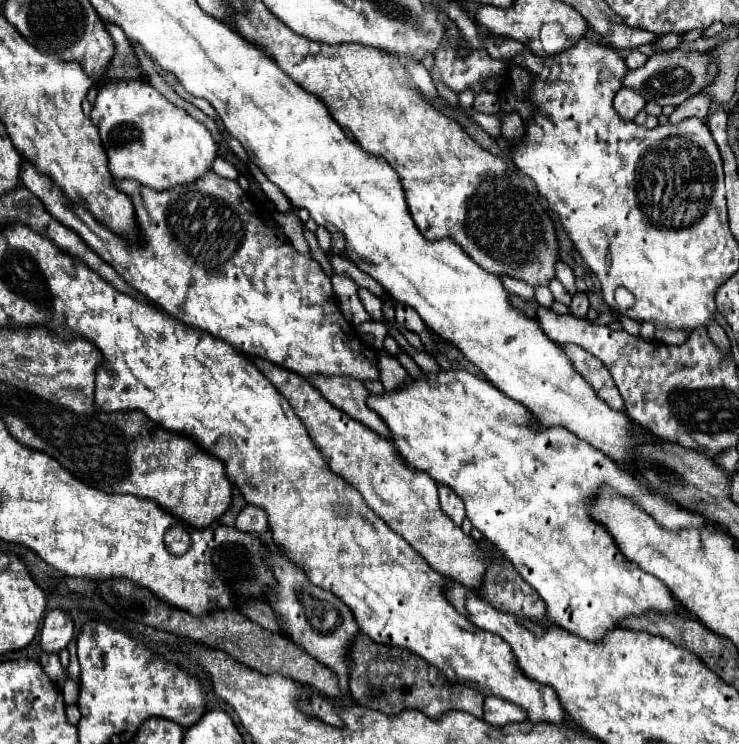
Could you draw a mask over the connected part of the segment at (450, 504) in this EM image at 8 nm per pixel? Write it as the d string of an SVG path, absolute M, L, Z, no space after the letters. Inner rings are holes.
M438 486L438 492L440 492L440 506L442 506L442 510L452 518L452 522L456 526L460 526L464 516L466 516L464 514L464 502L454 492L450 492L450 488L446 488L446 486Z

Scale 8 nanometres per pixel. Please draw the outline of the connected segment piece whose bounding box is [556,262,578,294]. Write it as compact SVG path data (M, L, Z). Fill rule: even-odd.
M558 262L556 278L562 282L562 286L564 286L570 294L576 294L576 292L578 292L578 288L576 288L576 284L574 284L574 272L572 272L572 268L568 268L564 262Z

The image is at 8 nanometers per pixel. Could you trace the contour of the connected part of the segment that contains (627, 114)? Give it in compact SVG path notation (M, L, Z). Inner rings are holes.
M620 88L616 98L614 98L614 108L616 112L620 114L620 118L628 118L628 120L634 120L634 116L646 106L646 100L636 92L636 90L630 90L630 88Z

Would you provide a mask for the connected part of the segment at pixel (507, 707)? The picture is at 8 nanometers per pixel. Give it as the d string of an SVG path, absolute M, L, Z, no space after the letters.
M488 696L484 702L484 720L492 726L506 726L510 722L522 722L526 720L526 710L522 710L516 704L510 704L504 698Z

